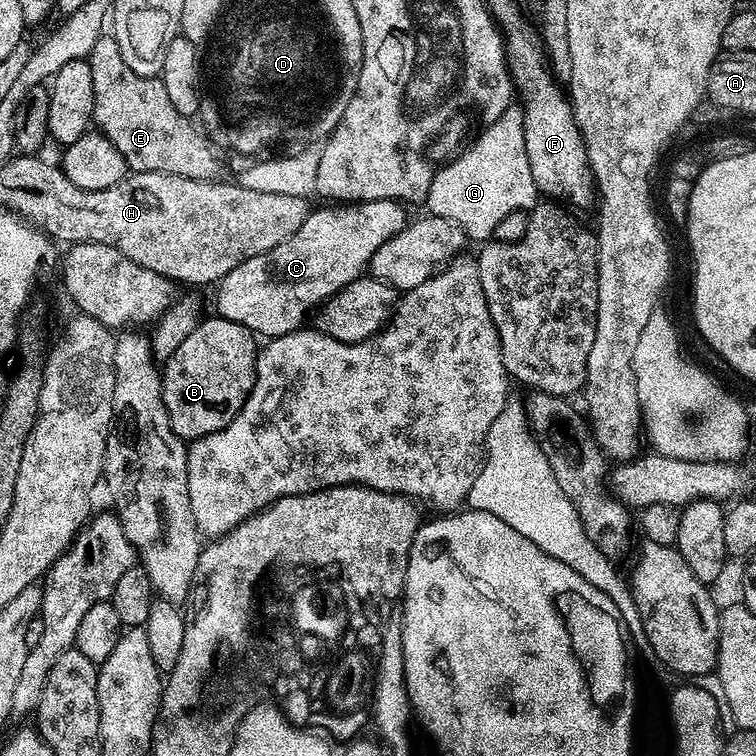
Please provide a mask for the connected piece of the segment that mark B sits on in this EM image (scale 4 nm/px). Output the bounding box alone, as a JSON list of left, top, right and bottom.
[160,314,257,442]

